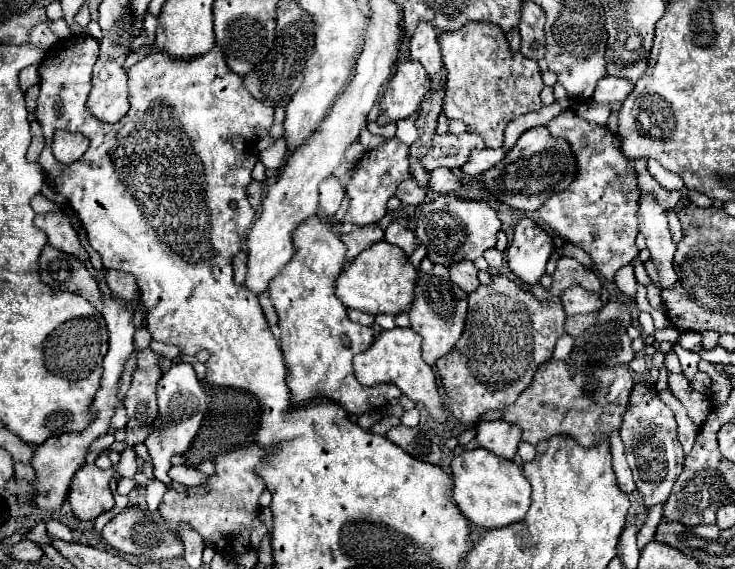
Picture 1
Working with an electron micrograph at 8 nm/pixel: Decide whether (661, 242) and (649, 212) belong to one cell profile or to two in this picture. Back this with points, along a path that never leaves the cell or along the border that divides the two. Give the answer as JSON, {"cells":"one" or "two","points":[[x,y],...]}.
{"cells":"one","points":[[653,229]]}

